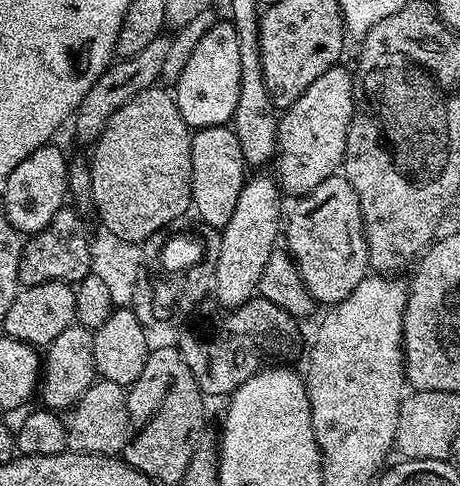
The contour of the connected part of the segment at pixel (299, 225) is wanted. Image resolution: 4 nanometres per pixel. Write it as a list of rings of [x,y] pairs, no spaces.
[[[335,174],[320,182],[295,204],[284,226],[286,250],[300,270],[302,281],[315,303],[336,305],[348,298],[370,272],[359,198],[346,177]]]

